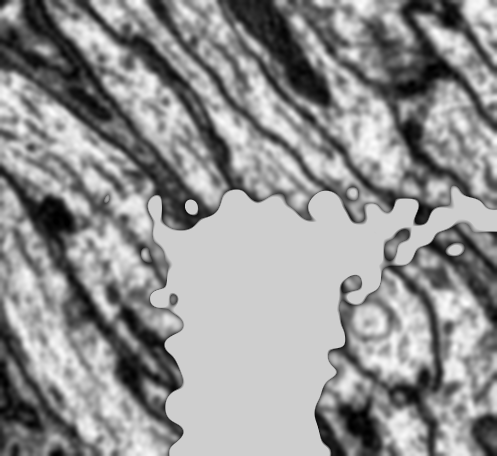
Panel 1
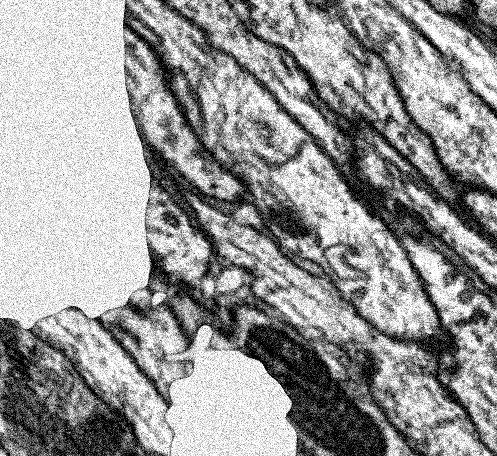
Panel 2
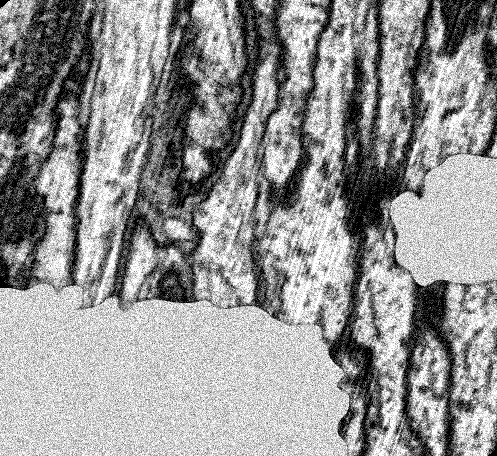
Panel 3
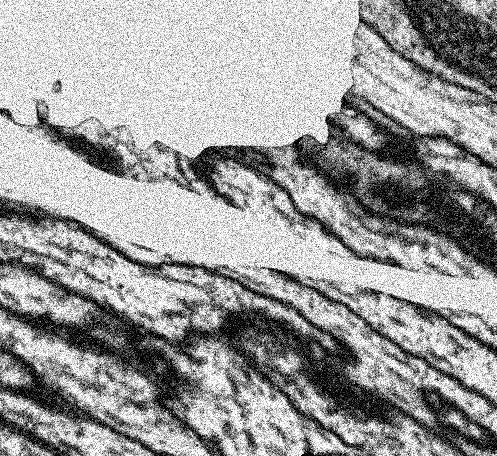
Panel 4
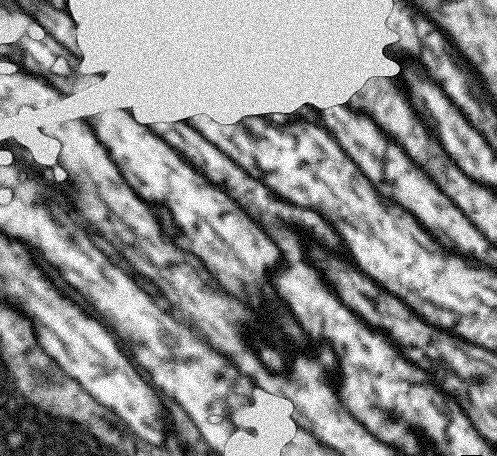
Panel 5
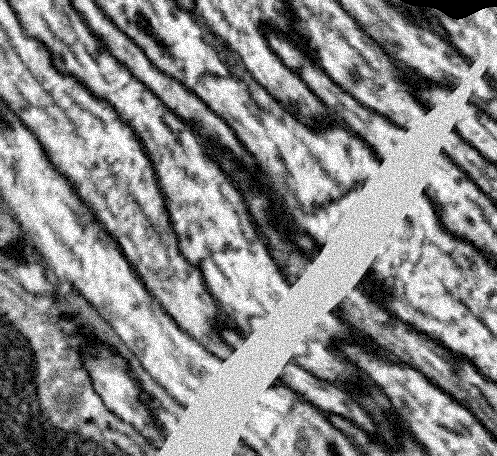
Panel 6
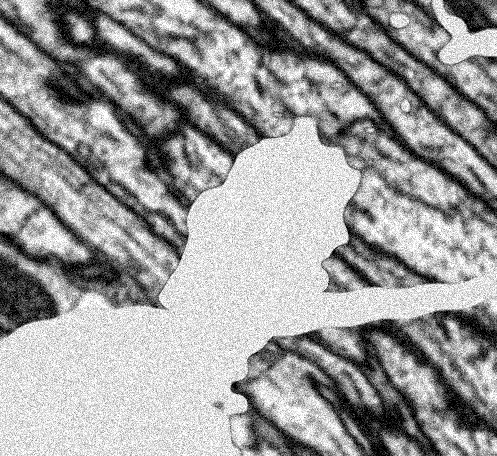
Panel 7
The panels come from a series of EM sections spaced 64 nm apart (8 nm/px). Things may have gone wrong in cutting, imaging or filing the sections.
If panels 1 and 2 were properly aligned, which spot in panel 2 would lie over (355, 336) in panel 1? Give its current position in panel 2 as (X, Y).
(338, 279)

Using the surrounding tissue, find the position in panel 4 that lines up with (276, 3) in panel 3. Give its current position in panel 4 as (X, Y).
(410, 263)

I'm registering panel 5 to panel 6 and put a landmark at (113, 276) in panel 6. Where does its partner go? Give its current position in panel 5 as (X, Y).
(80, 252)

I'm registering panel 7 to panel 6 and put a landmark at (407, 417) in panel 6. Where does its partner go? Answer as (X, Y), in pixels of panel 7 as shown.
(383, 369)

